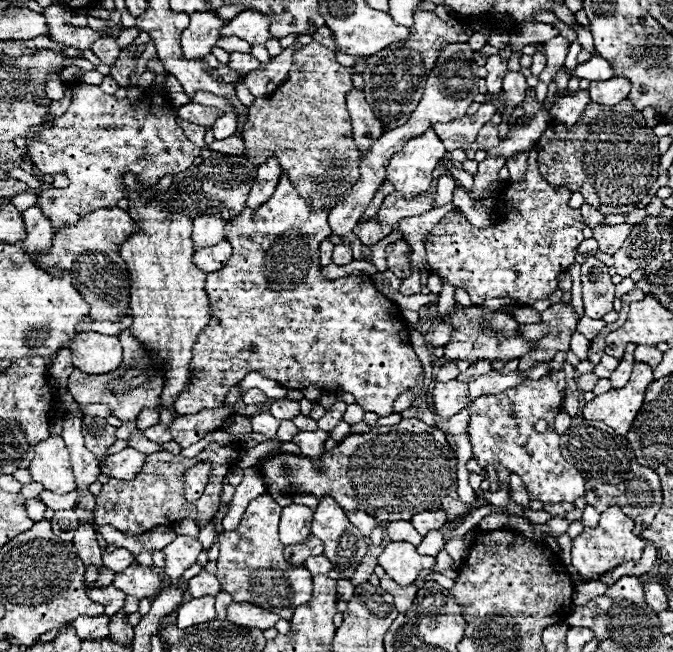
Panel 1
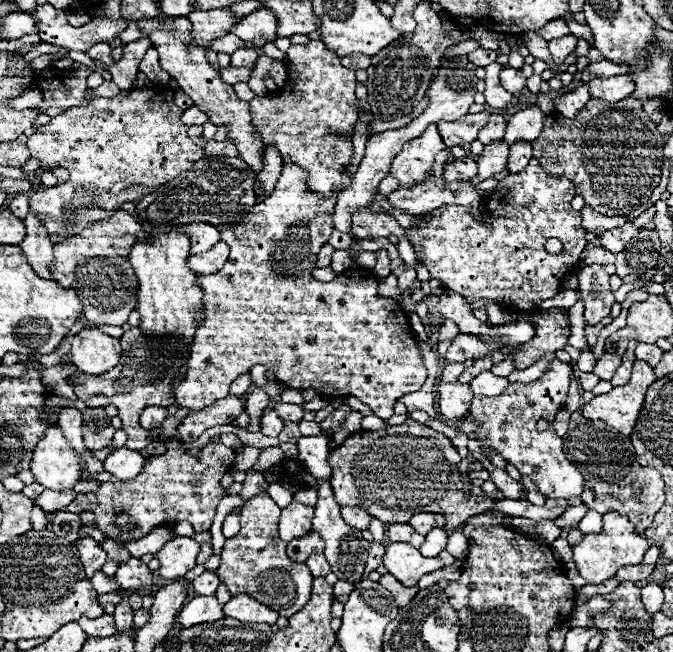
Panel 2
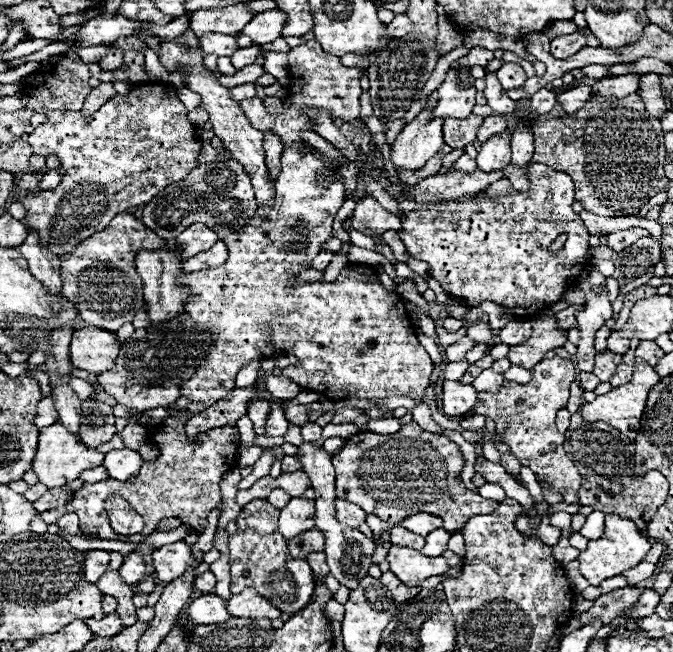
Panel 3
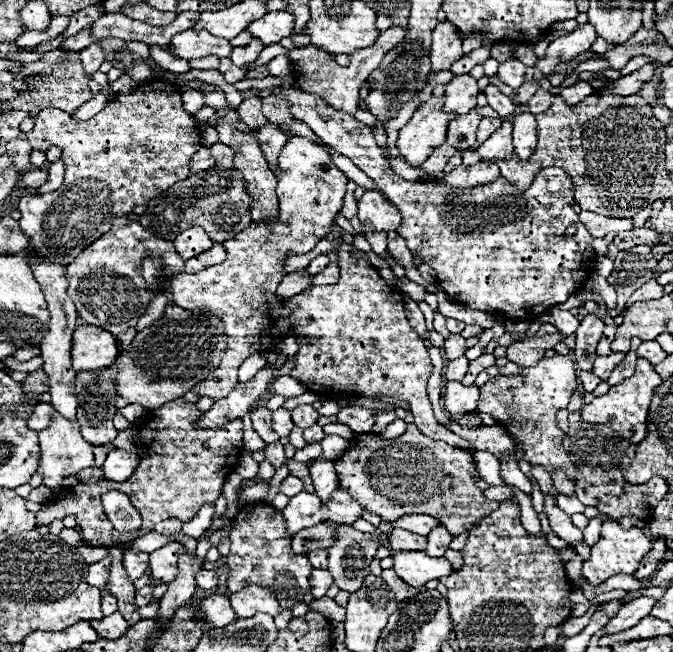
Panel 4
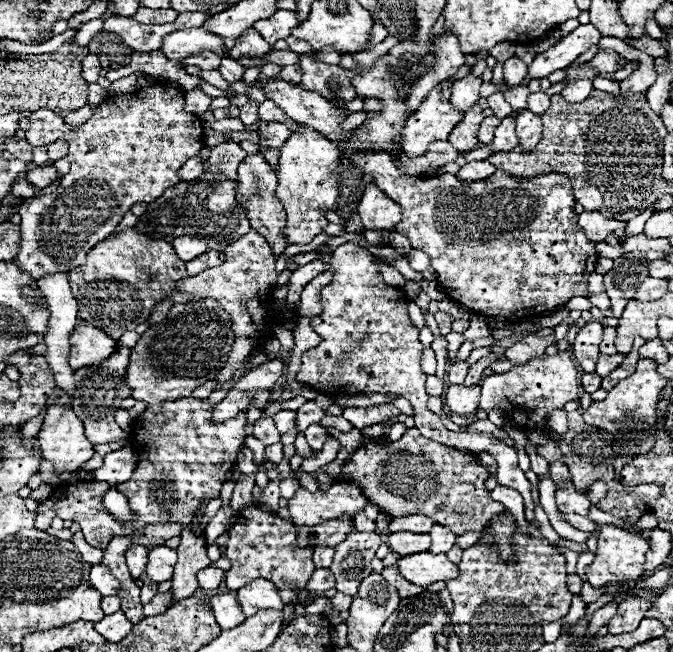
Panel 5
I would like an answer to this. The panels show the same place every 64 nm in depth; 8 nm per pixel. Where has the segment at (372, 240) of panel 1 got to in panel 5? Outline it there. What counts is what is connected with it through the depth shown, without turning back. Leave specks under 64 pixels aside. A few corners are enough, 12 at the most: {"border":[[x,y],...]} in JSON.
{"border":[[370,182],[358,204],[368,230],[400,222],[400,206]]}

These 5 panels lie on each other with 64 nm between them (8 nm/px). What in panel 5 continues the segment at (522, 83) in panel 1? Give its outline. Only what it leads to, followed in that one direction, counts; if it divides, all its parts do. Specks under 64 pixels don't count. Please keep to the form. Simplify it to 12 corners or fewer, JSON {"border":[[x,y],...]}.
{"border":[[520,58],[504,62],[504,82],[518,86],[528,66]]}

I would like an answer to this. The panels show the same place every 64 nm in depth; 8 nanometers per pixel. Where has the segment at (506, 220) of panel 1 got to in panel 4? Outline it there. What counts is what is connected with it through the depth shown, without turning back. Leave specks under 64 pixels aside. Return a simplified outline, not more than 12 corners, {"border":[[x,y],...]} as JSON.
{"border":[[296,86],[294,118],[376,182],[454,300],[534,320],[584,288],[572,180],[526,192],[394,174],[372,130]]}

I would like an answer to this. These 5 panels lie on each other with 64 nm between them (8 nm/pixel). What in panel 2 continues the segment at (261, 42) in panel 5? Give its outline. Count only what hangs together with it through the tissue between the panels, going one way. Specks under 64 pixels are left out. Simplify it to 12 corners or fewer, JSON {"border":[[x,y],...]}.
{"border":[[240,48],[232,54],[234,68],[254,68],[256,50]]}

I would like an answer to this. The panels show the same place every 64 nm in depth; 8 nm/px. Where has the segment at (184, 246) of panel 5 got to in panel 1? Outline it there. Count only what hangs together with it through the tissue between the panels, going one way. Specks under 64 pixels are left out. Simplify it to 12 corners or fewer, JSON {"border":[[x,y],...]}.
{"border":[[200,216],[192,222],[196,250],[224,240],[224,220]]}

